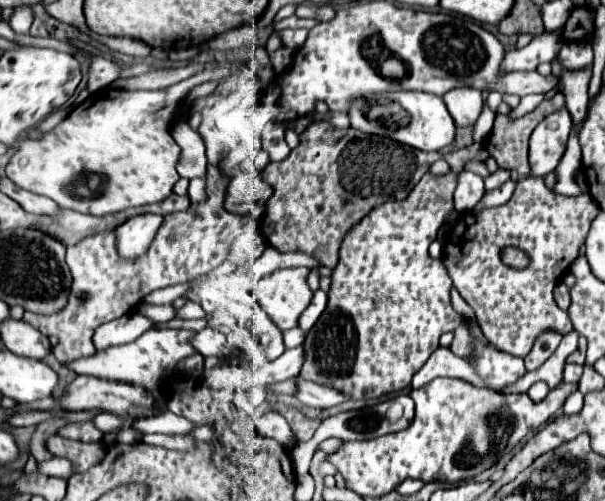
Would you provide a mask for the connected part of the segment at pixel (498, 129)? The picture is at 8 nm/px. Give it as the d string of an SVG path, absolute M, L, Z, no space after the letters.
M557 93L555 97L551 99L545 99L539 107L535 107L531 113L525 113L523 117L517 117L517 119L511 119L509 115L499 115L495 119L495 125L493 125L493 131L491 135L487 137L487 151L495 157L495 161L499 163L501 169L507 169L507 171L517 171L521 177L529 177L531 171L529 171L529 159L527 159L527 147L529 147L529 135L533 133L535 125L539 125L539 121L543 121L545 115L557 111L565 107L565 95L563 93Z

